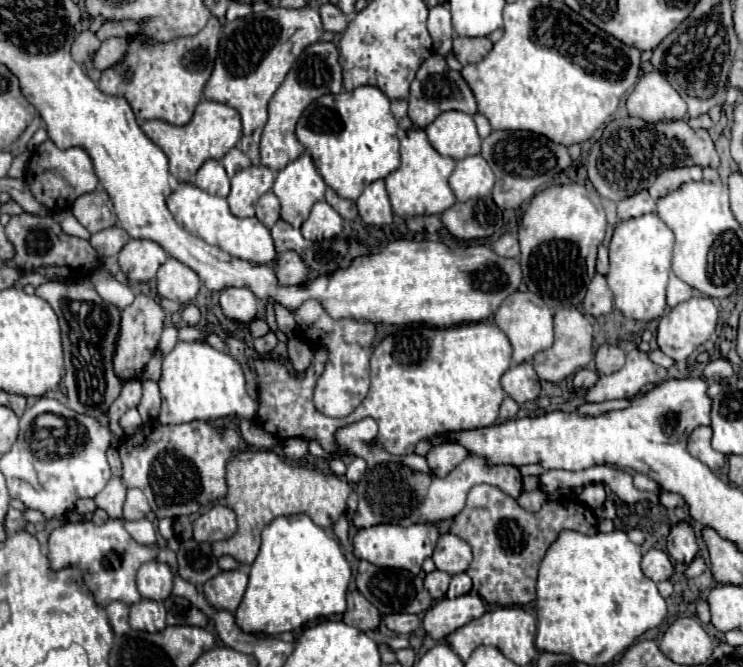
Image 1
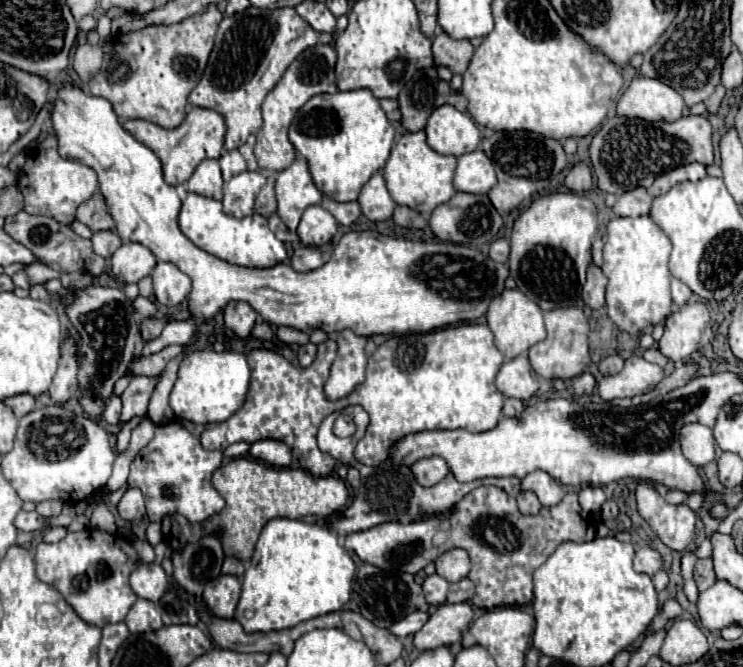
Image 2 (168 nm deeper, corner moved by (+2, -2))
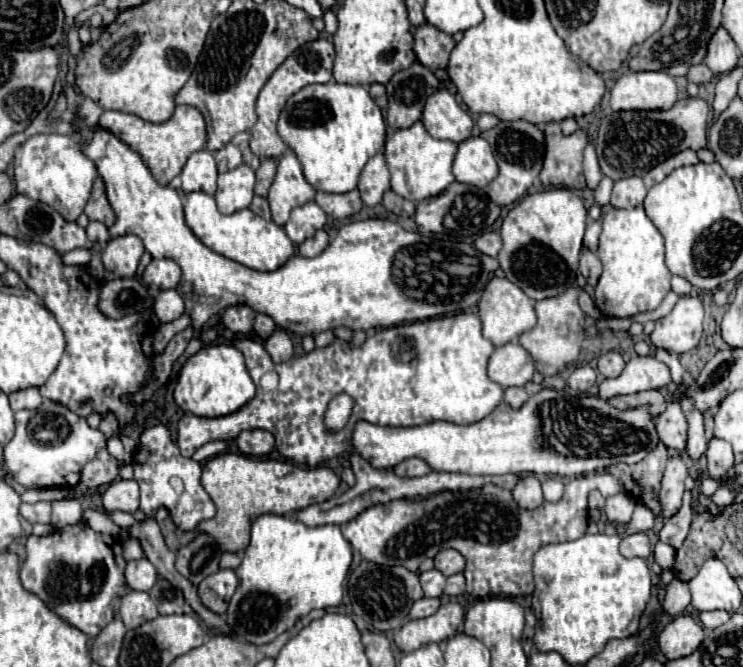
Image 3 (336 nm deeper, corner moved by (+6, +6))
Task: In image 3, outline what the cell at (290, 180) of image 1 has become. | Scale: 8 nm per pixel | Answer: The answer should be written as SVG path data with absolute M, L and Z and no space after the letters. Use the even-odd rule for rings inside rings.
M286 152L278 160L278 172L268 192L268 202L272 210L272 220L278 226L284 226L290 218L290 212L296 206L302 206L314 200L316 190L304 180L302 166L294 152Z

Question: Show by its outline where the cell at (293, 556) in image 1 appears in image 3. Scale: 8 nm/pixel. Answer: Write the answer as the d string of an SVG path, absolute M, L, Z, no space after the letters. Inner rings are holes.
M266 514L254 520L252 540L244 552L242 564L236 568L238 588L230 600L226 622L236 634L236 638L248 644L268 644L288 628L296 624L298 618L306 616L314 608L332 608L342 602L342 586L352 564L352 546L342 536L340 526L316 526L310 528L290 516Z

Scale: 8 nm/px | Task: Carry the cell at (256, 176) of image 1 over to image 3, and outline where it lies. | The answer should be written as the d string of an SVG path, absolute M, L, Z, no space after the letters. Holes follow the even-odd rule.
M240 164L238 168L218 176L218 190L214 194L214 200L222 214L234 214L238 210L248 208L252 196L254 196L254 170L250 170L246 164Z

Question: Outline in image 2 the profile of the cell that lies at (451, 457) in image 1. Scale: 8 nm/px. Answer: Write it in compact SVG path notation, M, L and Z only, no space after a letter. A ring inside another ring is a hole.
M432 456L432 458L422 458L416 464L412 464L412 472L422 486L434 486L450 472L450 468L444 458Z

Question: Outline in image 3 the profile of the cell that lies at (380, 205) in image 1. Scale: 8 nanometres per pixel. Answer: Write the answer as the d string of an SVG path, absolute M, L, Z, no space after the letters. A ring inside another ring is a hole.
M378 152L366 162L360 182L358 182L358 190L366 206L380 204L384 192L390 190L390 172L388 172L386 158L382 152Z

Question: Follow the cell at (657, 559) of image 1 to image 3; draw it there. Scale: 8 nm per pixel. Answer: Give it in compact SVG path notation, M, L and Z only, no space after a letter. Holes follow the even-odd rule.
M644 532L624 536L620 542L620 554L626 558L634 558L634 556L648 558L652 554L652 546L650 546L648 536Z

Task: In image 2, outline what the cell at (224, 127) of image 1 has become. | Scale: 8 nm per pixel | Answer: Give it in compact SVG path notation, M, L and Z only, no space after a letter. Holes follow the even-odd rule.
M194 106L186 120L174 128L174 130L166 130L158 124L152 124L148 120L126 120L122 124L138 142L146 144L162 162L162 170L164 170L164 180L172 186L184 184L196 170L196 166L204 160L204 158L220 158L224 152L224 138L226 138L226 122L224 118L208 108L198 108Z

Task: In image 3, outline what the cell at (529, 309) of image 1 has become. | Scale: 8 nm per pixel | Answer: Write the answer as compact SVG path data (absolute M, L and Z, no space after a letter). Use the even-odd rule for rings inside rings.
M492 278L478 302L478 316L484 326L484 336L494 344L502 346L506 342L514 342L522 332L534 328L536 324L536 314L534 314L534 300L530 300L516 284L512 284L506 278Z

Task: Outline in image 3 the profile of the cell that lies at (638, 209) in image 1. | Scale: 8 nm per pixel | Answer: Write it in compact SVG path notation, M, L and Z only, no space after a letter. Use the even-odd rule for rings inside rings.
M630 176L614 182L612 190L612 206L614 208L634 208L640 206L646 196L646 186L640 176Z

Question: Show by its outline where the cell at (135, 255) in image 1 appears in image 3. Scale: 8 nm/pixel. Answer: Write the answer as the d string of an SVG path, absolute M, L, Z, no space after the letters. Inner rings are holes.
M120 236L108 242L102 252L102 264L118 278L134 278L140 256L144 254L144 244L138 236Z

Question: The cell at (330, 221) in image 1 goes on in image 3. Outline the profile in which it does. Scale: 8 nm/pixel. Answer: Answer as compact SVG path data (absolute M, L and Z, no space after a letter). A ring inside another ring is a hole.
M306 202L304 206L294 208L290 220L286 222L286 234L294 244L300 244L302 240L314 236L318 228L324 228L326 214L316 202Z

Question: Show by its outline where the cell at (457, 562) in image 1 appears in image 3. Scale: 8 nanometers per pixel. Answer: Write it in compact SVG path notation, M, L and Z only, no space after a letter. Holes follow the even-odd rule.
M442 550L438 552L438 556L434 558L434 564L436 564L436 570L440 570L444 576L452 576L452 574L458 574L464 570L464 556L458 552L458 550Z

